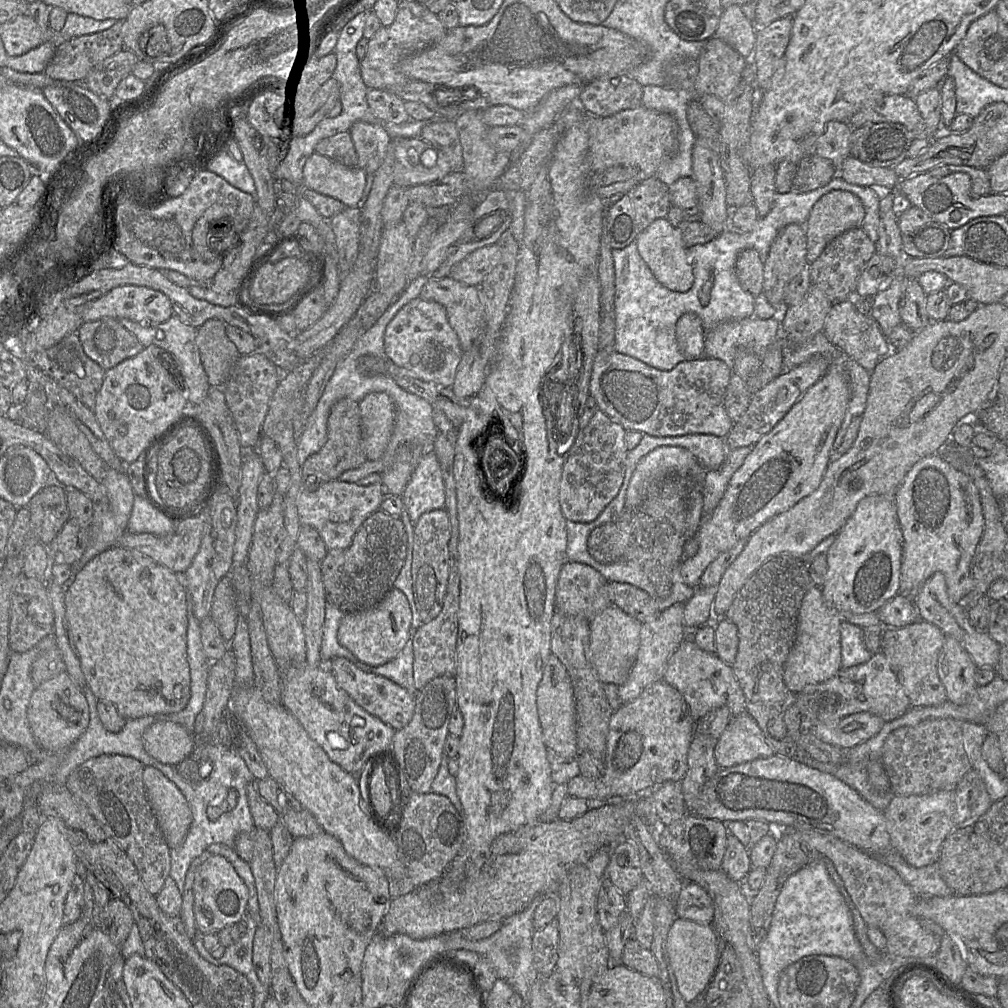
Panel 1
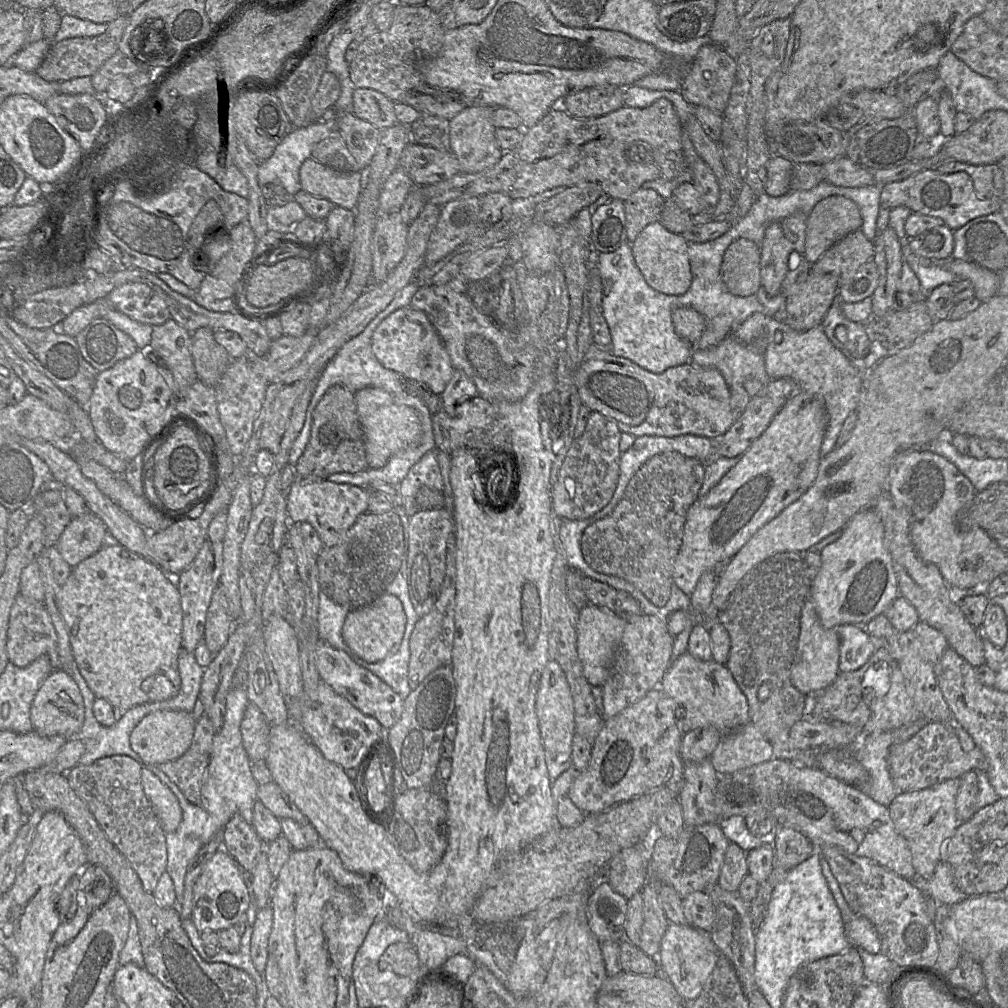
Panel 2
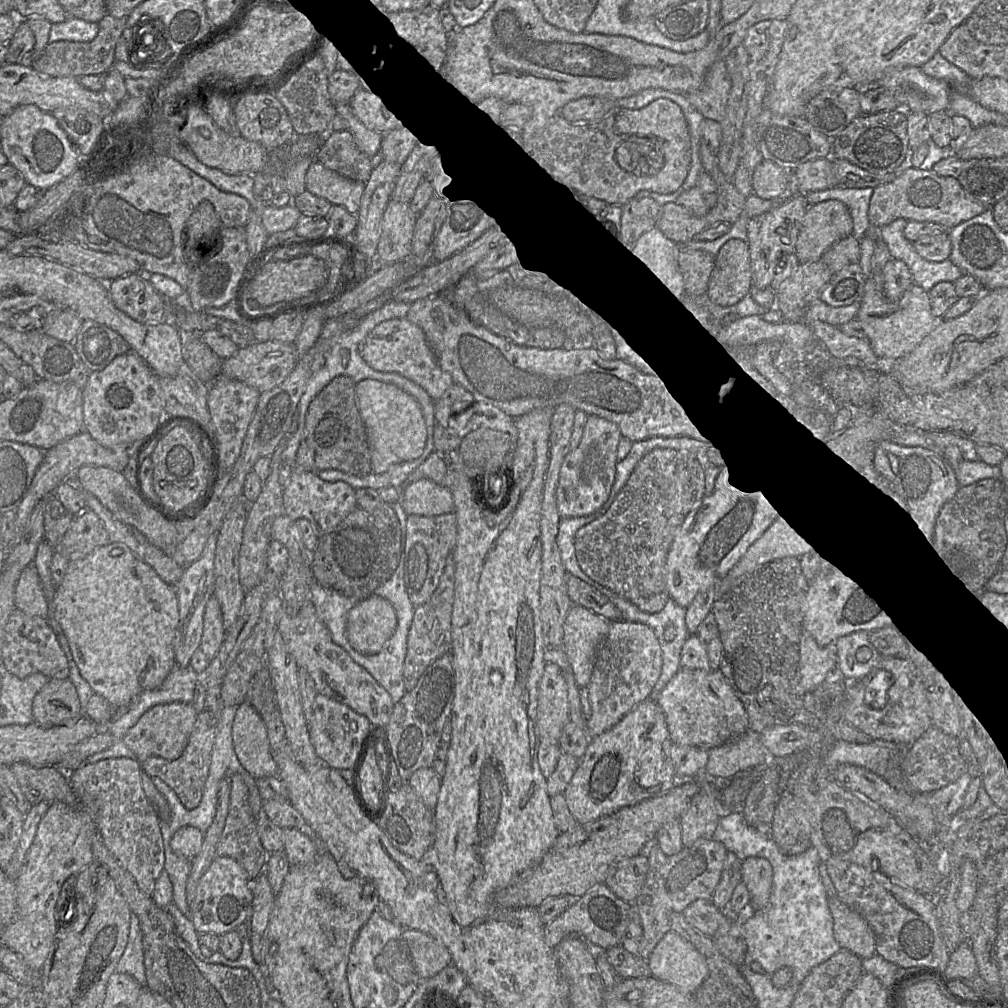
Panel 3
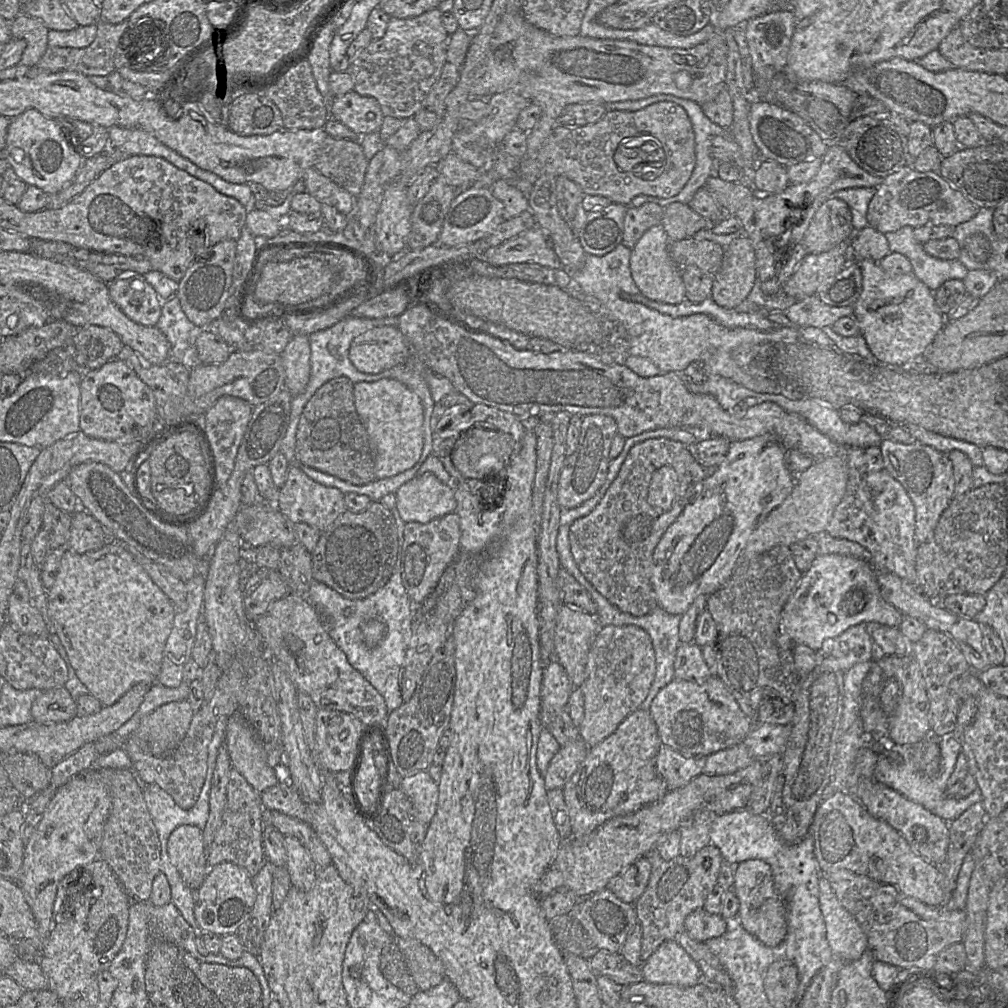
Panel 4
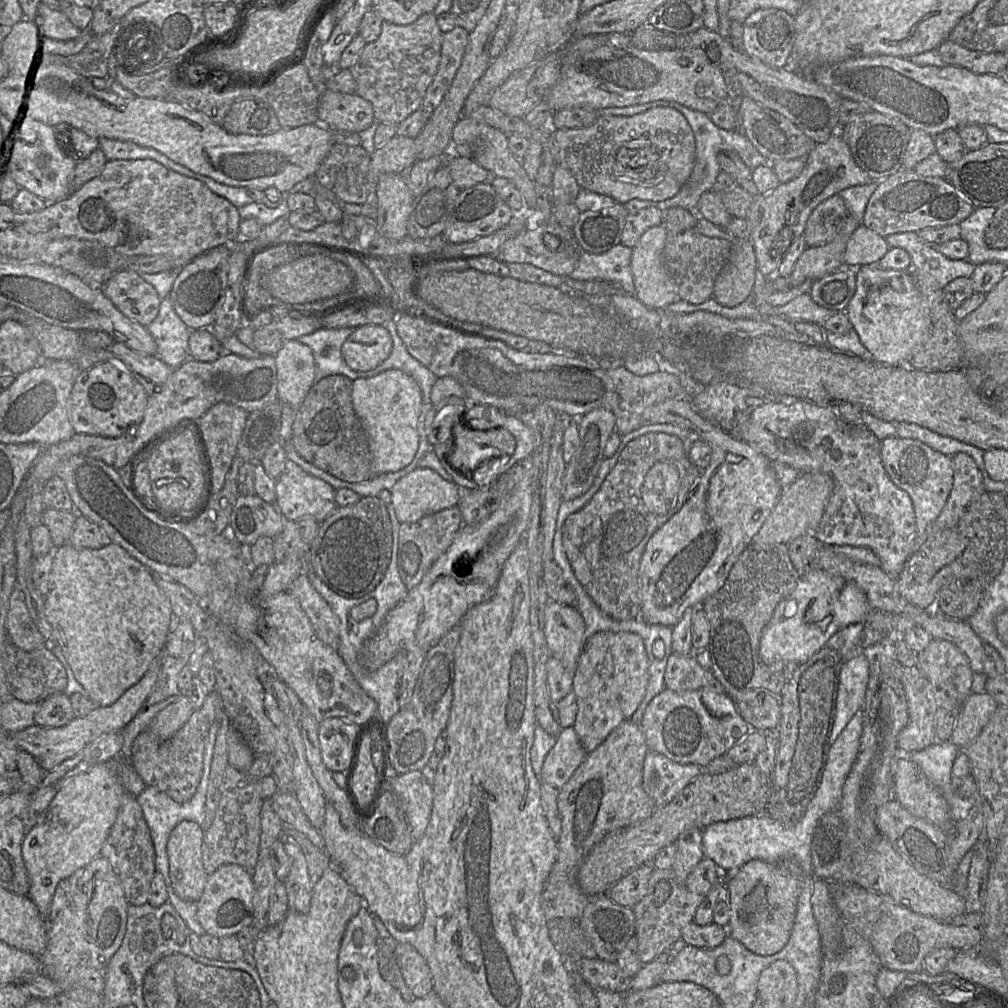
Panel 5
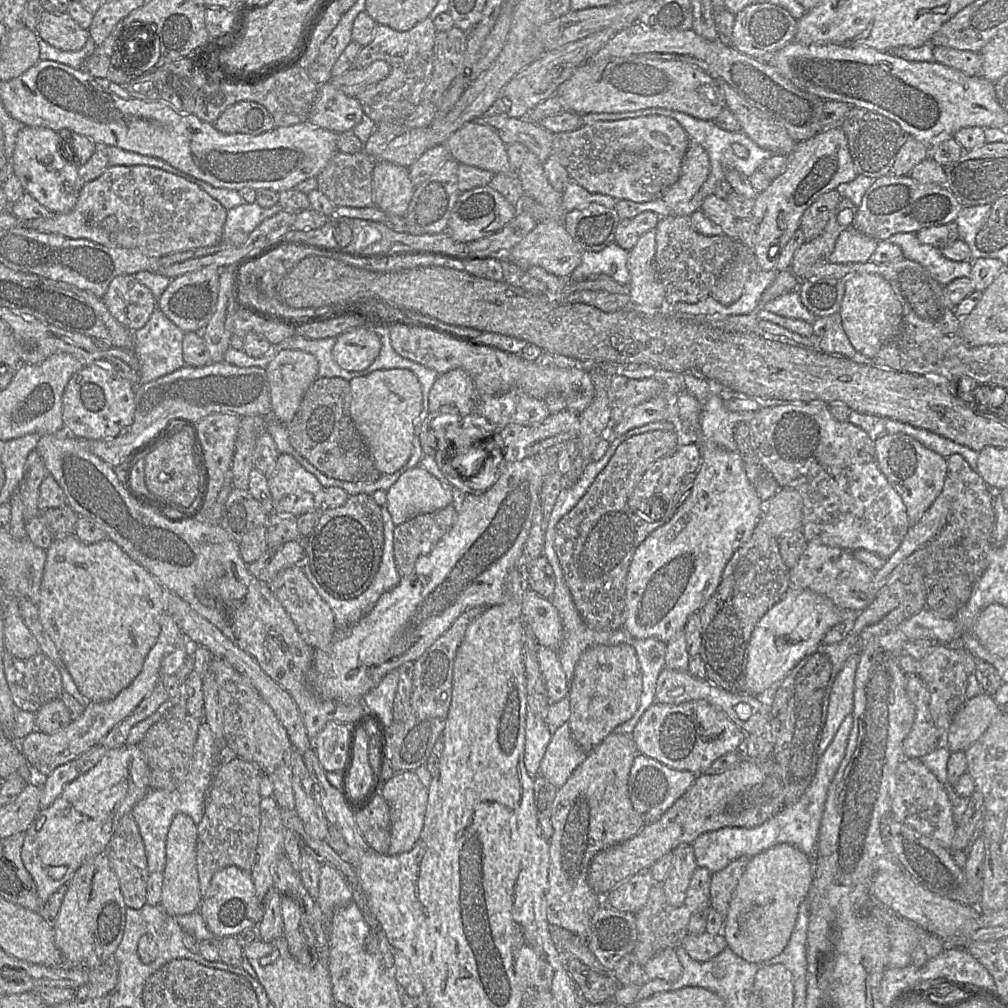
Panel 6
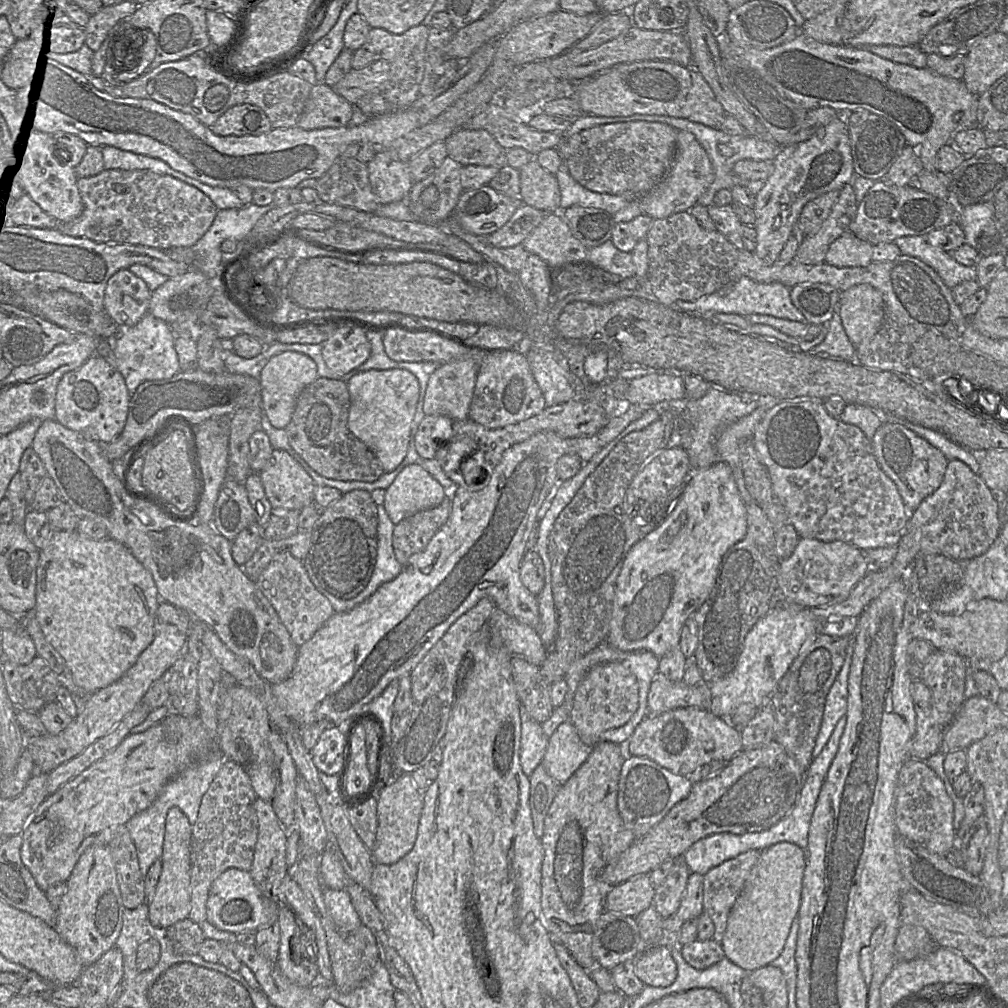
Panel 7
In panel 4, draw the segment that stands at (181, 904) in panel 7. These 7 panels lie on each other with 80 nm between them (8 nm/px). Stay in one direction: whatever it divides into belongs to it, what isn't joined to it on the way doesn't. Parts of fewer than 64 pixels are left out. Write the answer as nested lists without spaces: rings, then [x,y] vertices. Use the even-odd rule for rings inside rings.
[[[180,825],[169,836],[167,851],[183,882],[197,891],[207,873],[203,831],[194,825]]]

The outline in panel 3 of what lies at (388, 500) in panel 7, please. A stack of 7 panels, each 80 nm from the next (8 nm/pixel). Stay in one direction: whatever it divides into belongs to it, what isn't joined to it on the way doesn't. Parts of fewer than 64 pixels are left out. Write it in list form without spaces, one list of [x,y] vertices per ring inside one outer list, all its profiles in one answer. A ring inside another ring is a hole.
[[[430,479],[404,485],[400,503],[408,516],[432,517],[454,513],[454,500],[450,489]]]

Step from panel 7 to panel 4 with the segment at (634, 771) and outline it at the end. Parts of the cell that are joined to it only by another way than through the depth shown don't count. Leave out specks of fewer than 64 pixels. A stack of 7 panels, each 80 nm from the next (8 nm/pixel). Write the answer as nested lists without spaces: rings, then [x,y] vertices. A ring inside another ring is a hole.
[[[661,746],[656,769],[668,791],[681,788],[703,773],[705,757],[686,758],[668,746]]]

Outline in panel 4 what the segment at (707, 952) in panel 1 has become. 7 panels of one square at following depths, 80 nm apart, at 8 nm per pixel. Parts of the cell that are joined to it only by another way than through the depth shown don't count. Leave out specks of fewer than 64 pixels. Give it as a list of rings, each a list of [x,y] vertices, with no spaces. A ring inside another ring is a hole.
[[[676,939],[663,942],[641,966],[643,981],[691,987],[702,981],[698,964]]]

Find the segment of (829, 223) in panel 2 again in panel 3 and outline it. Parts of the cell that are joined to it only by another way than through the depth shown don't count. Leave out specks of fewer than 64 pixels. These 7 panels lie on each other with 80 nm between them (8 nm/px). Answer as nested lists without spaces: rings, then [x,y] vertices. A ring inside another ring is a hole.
[[[829,199],[812,205],[803,220],[796,242],[799,262],[817,262],[840,240],[853,234],[849,207],[841,200]]]

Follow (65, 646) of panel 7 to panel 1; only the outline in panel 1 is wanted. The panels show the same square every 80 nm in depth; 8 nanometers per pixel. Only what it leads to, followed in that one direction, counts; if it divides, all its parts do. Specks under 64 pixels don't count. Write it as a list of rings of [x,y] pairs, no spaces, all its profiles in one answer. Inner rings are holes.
[[[116,544],[95,556],[77,573],[75,580],[65,592],[65,609],[68,626],[80,659],[81,670],[87,685],[98,700],[111,703],[125,719],[179,712],[185,708],[190,698],[190,669],[187,660],[187,591],[181,576],[137,550]]]

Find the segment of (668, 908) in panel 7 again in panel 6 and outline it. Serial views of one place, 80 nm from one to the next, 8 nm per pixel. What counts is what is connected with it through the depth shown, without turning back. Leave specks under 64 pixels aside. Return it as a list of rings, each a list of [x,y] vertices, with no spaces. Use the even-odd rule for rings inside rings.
[[[681,844],[673,852],[671,869],[662,886],[668,903],[679,907],[685,900],[690,879],[698,866],[692,844]]]

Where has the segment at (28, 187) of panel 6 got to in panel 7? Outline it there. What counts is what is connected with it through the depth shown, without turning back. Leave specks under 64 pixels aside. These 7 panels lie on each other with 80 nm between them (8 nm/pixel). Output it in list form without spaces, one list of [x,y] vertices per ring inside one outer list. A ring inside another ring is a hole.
[[[31,131],[21,140],[18,150],[19,171],[23,177],[25,192],[59,223],[70,222],[83,211],[84,205],[78,189],[78,177],[74,168],[63,160],[55,135]]]

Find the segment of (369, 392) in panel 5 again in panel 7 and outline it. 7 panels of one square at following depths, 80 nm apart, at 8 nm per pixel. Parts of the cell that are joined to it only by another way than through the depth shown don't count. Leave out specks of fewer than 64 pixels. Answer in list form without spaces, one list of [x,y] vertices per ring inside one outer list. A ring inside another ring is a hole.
[[[405,369],[369,370],[347,382],[350,406],[348,428],[367,445],[379,460],[384,472],[394,471],[405,459],[420,396],[417,377]]]

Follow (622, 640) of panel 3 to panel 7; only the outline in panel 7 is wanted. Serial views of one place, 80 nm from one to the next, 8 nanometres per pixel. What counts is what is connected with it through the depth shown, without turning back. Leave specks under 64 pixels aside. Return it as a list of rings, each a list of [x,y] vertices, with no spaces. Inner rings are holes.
[[[606,663],[594,666],[589,670],[579,684],[569,720],[577,731],[580,739],[590,747],[599,742],[600,735],[607,730],[619,728],[626,724],[633,716],[638,707],[638,683],[635,675],[621,663]]]

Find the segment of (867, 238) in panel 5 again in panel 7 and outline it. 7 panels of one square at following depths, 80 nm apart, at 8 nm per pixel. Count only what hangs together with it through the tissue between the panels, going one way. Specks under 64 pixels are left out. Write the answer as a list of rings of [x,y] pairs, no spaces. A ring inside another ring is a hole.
[[[847,230],[831,243],[824,262],[836,267],[864,267],[872,261],[873,247]]]

